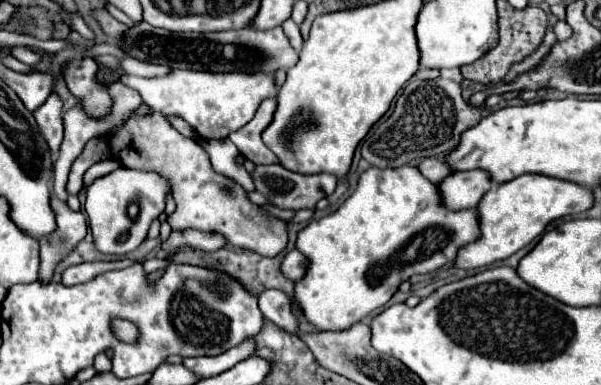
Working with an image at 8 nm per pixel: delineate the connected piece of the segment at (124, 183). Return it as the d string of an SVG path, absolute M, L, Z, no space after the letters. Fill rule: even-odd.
M121 167L105 177L95 179L87 187L85 213L89 217L89 227L93 231L93 243L97 251L107 255L127 255L135 251L145 241L151 221L165 211L165 195L169 191L169 183L161 175L127 167ZM131 203L139 205L137 219L127 217L127 207Z

